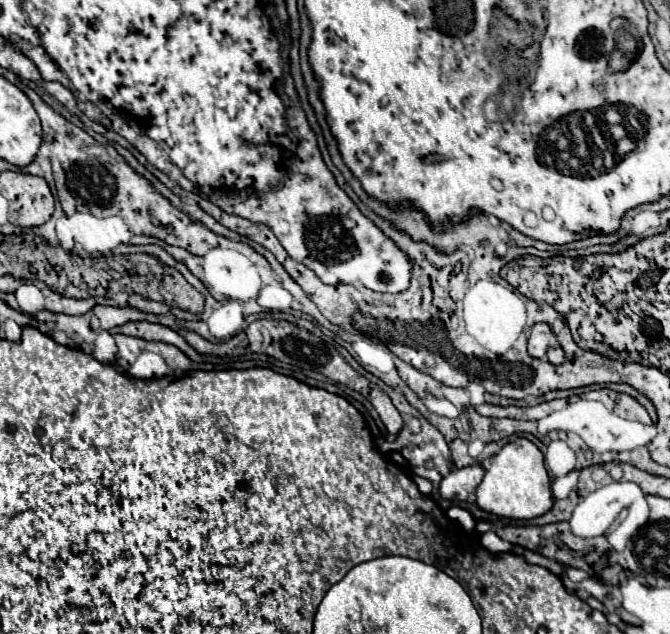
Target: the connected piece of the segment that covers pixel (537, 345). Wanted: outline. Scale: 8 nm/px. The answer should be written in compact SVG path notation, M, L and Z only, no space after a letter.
M534 324L528 338L528 354L534 358L546 358L546 352L552 342L552 330L548 324Z

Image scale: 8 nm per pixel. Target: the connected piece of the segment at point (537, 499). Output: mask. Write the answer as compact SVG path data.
M526 438L508 442L494 456L492 466L486 470L484 480L476 488L476 504L486 512L512 520L530 520L546 514L554 506L554 498L550 490L550 478L544 468L544 456L538 446Z

